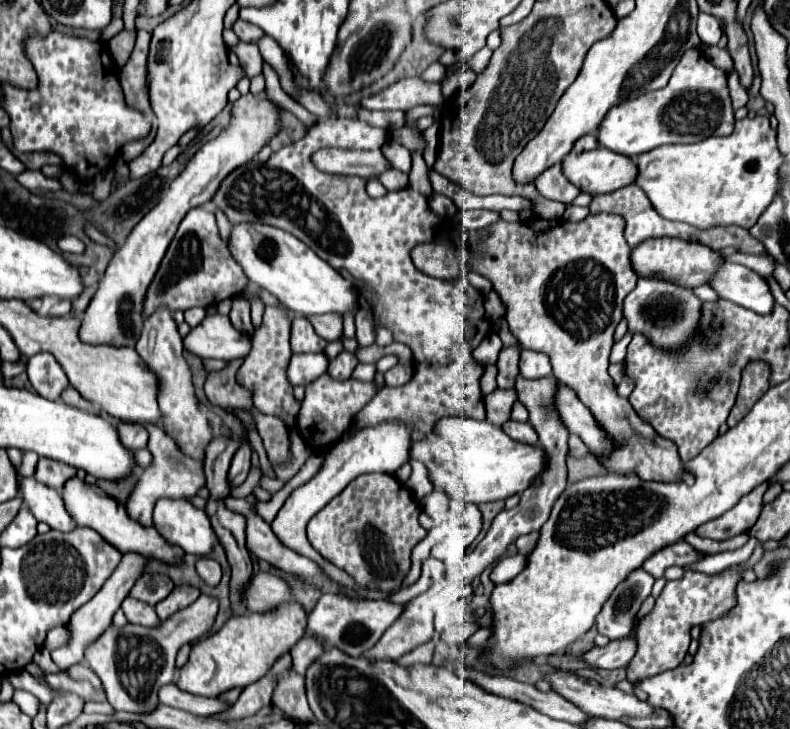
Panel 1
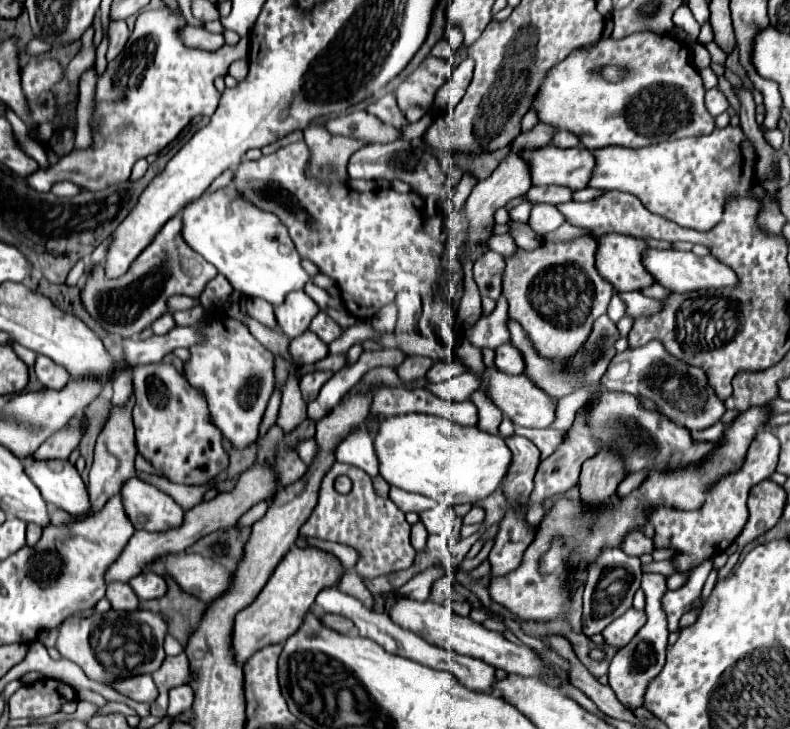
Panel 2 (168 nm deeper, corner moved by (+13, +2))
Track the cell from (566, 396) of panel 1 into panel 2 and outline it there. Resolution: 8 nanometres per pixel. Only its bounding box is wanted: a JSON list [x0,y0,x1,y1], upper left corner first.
[482,370,556,428]

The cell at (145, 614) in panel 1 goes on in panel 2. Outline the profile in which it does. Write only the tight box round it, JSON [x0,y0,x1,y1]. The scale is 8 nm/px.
[106,582,140,610]

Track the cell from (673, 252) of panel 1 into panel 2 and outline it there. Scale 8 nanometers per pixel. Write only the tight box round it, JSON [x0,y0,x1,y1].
[596,234,656,292]

